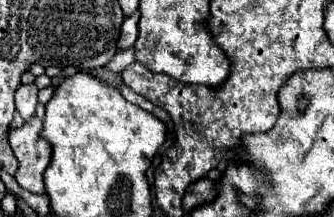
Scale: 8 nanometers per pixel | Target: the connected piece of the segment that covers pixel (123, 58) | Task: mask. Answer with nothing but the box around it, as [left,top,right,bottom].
[107,49,135,73]

